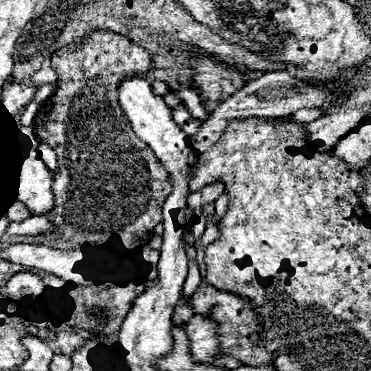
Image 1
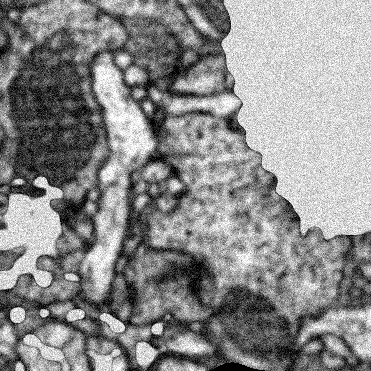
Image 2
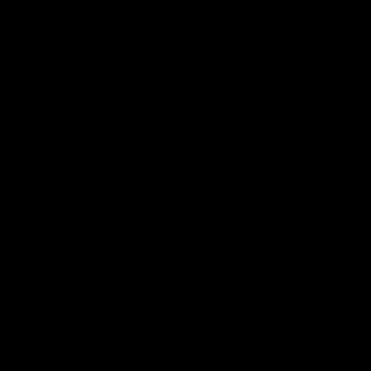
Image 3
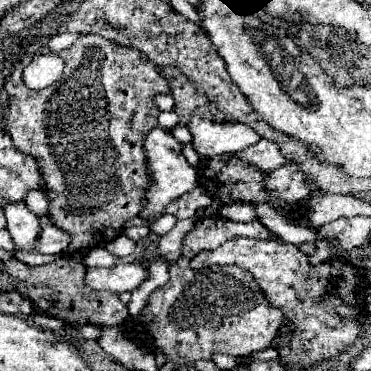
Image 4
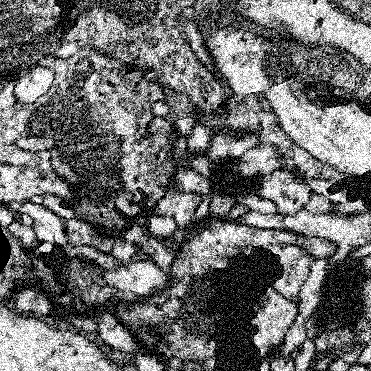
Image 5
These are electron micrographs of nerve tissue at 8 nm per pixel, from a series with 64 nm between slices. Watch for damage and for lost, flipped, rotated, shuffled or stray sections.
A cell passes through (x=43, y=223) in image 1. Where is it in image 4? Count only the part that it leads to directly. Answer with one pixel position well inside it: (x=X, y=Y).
(x=53, y=241)

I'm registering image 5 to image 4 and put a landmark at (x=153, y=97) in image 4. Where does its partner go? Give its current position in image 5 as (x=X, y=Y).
(x=140, y=101)

